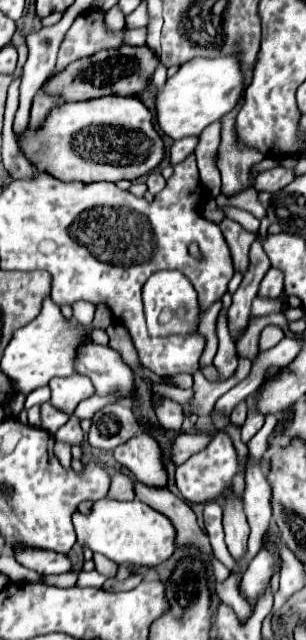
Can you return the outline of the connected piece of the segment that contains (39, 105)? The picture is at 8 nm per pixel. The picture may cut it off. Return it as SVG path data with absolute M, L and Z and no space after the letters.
M42 90L36 94L36 98L34 98L34 104L32 104L32 116L30 116L30 124L32 126L36 126L36 124L40 124L46 116L48 116L48 112L54 108L54 106L58 106L60 104L60 98L58 96L48 96L48 94L42 94Z

